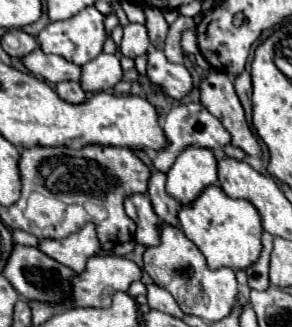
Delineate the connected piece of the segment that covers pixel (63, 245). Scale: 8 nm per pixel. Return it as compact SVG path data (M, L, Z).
M92 222L82 226L78 232L70 234L68 238L54 240L54 238L44 238L38 242L38 250L44 252L46 256L54 258L56 262L72 268L74 272L84 272L86 260L90 256L96 256L102 252L100 242L96 238L96 228Z

